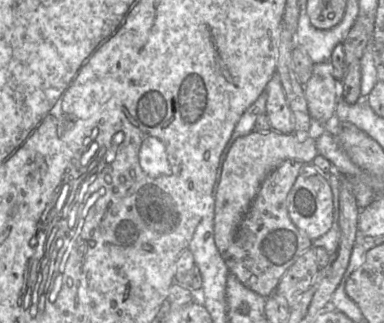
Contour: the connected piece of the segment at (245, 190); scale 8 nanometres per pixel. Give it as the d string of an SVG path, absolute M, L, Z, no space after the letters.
M313 119L312 131L313 133L309 134L296 134L273 129L261 132L254 130L233 142L224 161L215 194L214 239L224 260L229 258L229 247L234 241L238 227L268 174L286 159L296 159L308 164L318 154L316 139L326 131Z

